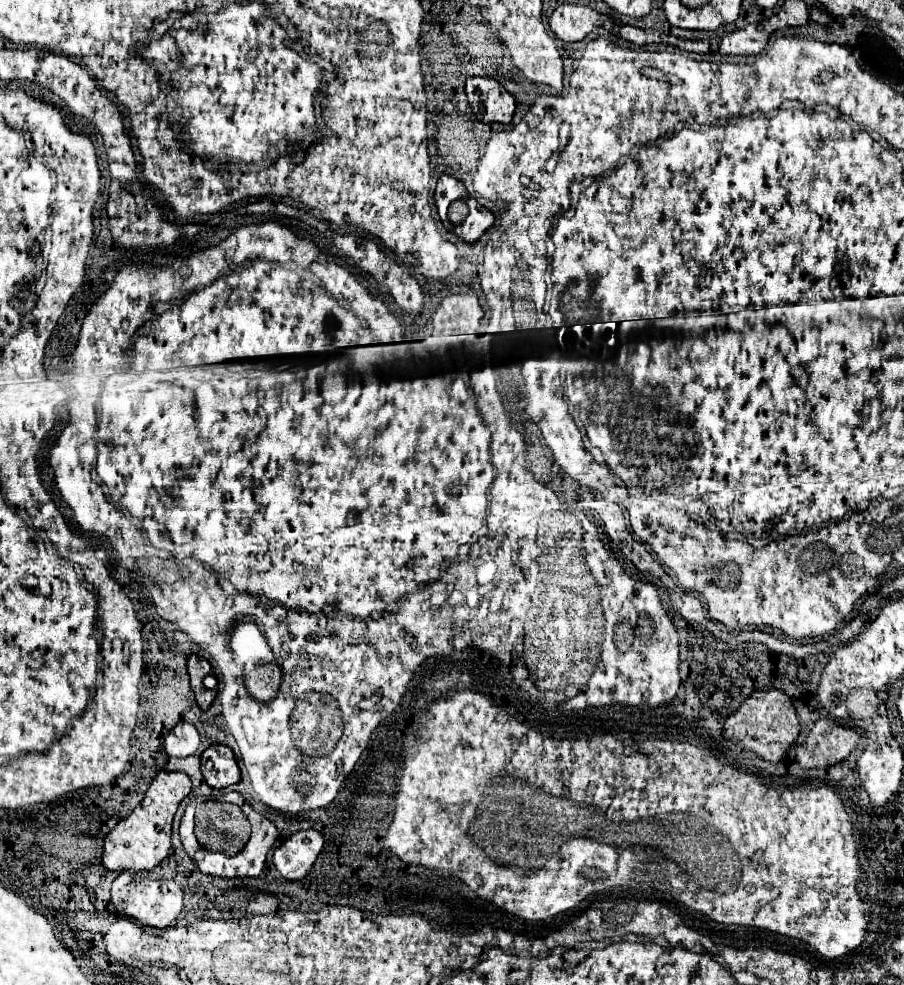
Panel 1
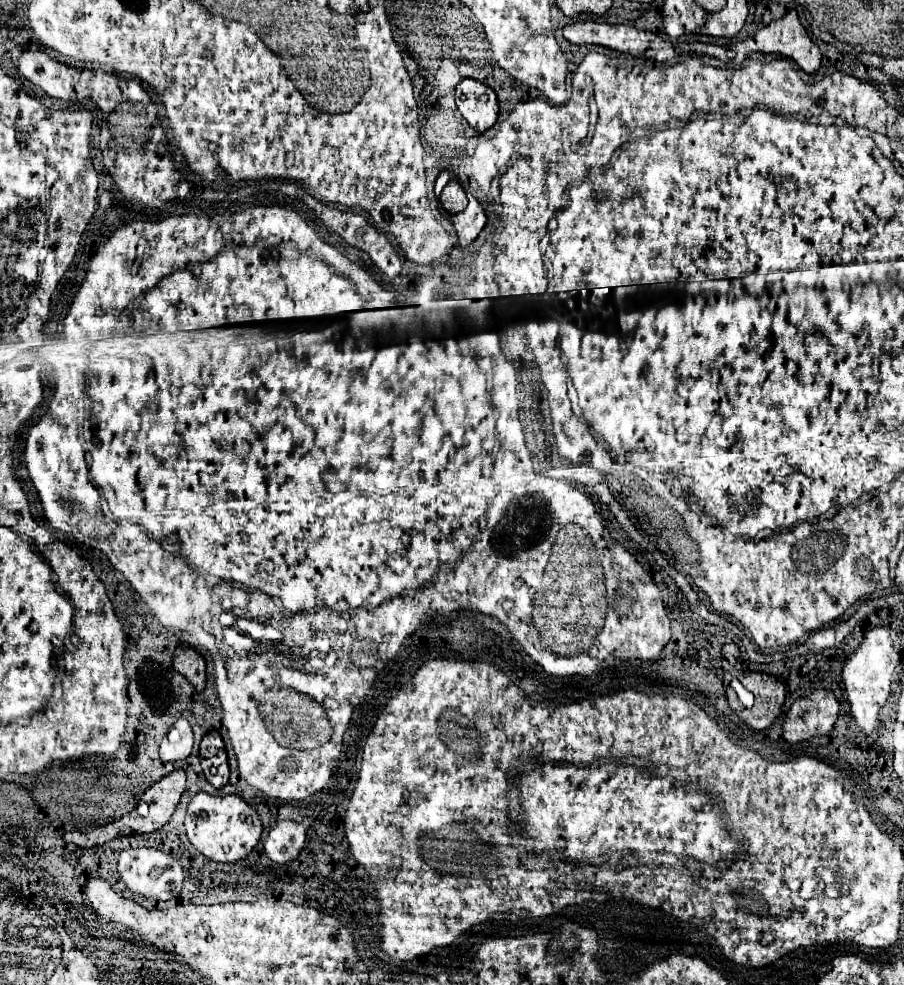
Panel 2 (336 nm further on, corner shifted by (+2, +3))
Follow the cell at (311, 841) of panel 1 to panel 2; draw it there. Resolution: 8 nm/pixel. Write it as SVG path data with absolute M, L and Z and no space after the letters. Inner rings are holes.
M284 820L270 830L264 842L264 852L273 862L286 864L298 858L304 840L306 840L304 826Z

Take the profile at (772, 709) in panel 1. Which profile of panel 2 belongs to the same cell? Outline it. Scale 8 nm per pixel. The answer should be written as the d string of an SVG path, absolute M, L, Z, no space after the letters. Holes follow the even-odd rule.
M724 644L724 686L726 686L726 698L728 698L728 704L732 710L736 710L736 714L740 716L740 720L750 726L752 730L768 730L780 716L782 716L782 706L784 706L784 696L786 696L786 688L780 680L776 680L774 676L766 674L766 672L752 672L752 670L746 670L744 666L736 666L736 658L740 656L740 650L736 644ZM738 678L756 698L754 702L754 708L752 710L744 710L744 706L740 704L736 692L730 688L730 680Z

